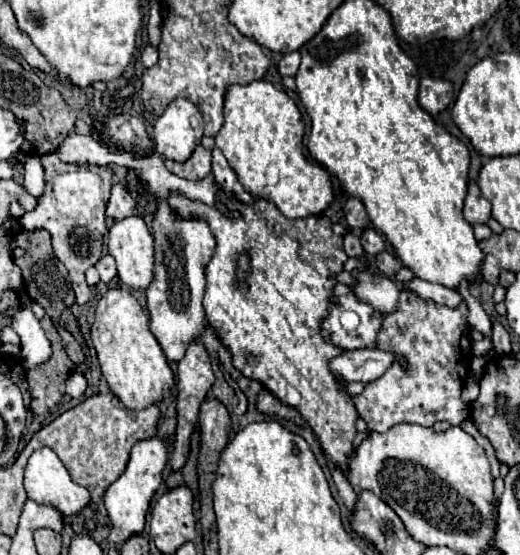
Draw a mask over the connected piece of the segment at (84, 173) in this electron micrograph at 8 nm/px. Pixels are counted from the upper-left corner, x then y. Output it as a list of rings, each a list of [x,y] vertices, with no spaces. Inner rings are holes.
[[[56,152],[42,154],[38,158],[46,172],[46,192],[38,200],[38,206],[20,218],[20,224],[24,230],[50,232],[54,254],[70,274],[72,288],[76,294],[76,304],[86,304],[90,300],[90,288],[84,280],[84,272],[90,266],[94,266],[102,256],[102,238],[106,232],[104,212],[112,188],[112,170],[102,166],[88,166],[88,164],[76,164],[74,170],[74,164],[64,164]],[[90,170],[102,170],[102,172],[90,172]]]

